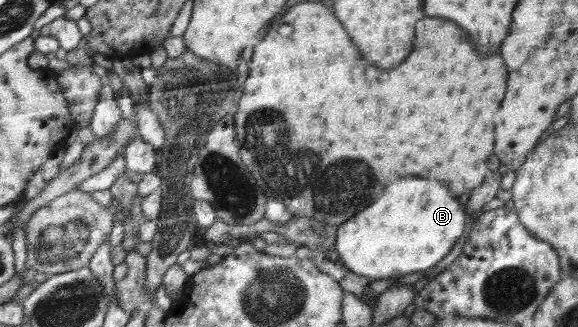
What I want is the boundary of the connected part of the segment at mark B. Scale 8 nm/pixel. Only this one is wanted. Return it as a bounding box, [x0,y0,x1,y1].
[336,178,466,280]

